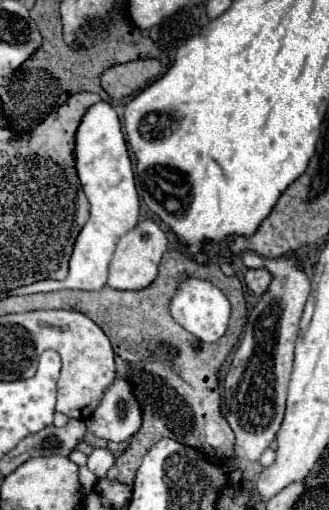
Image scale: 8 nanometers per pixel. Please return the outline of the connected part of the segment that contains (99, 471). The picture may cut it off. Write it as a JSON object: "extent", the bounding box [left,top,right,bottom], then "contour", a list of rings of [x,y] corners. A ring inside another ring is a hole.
{"extent":[88,448,116,478],"contour":[[[94,448],[88,456],[88,468],[98,476],[98,478],[104,478],[106,472],[114,466],[116,462],[116,456],[108,450],[108,448]]]}

